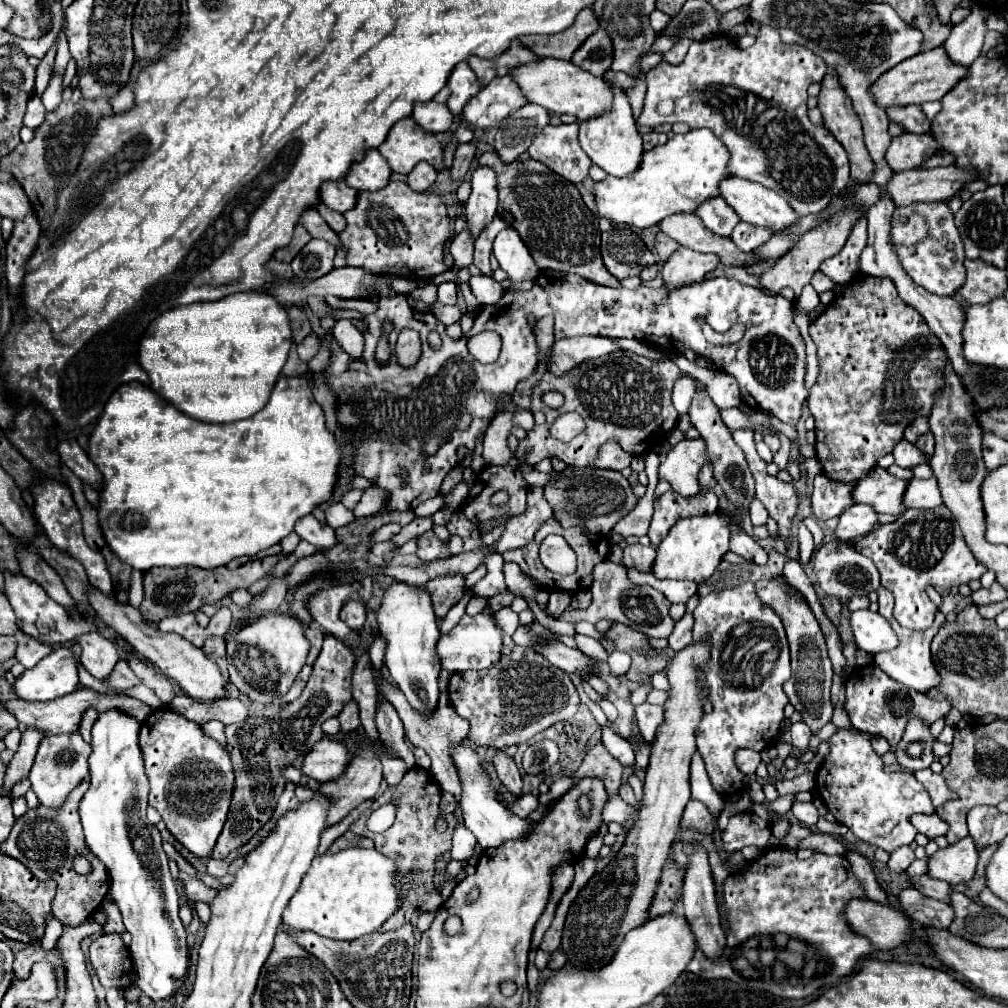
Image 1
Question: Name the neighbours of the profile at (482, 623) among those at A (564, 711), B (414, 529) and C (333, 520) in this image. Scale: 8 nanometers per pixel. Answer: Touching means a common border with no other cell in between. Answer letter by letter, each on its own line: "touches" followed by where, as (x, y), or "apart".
A: touches (481, 669)
B: apart
C: apart

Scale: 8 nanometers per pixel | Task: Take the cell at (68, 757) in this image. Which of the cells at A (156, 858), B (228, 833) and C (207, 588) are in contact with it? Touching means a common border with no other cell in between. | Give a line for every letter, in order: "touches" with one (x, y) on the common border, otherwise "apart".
A: touches (87, 760)
B: apart
C: apart

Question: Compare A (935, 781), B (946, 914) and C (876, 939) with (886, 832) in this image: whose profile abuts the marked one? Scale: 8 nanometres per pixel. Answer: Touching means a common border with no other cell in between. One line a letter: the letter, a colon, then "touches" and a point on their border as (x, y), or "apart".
A: touches (926, 790)
B: apart
C: apart

